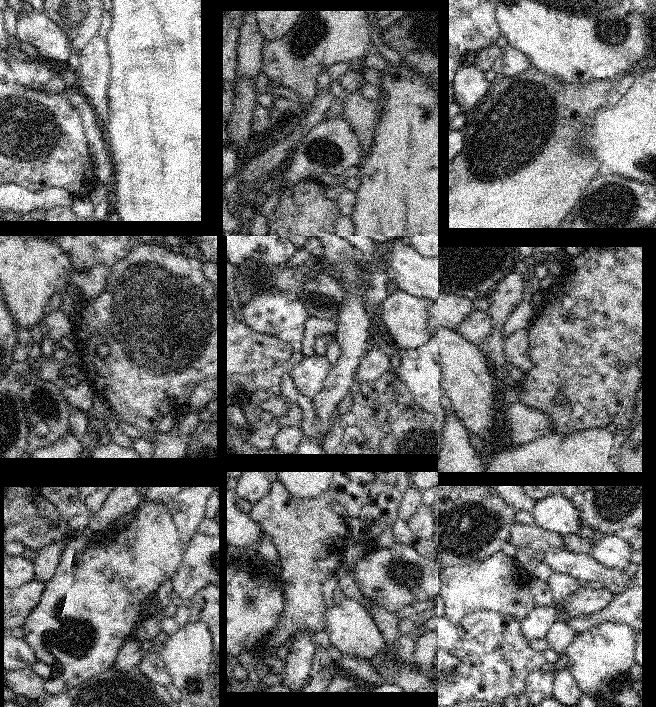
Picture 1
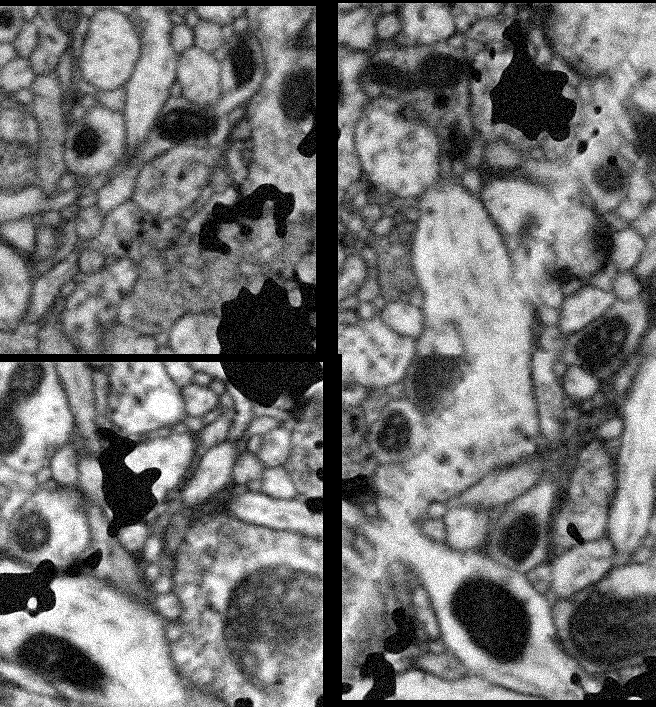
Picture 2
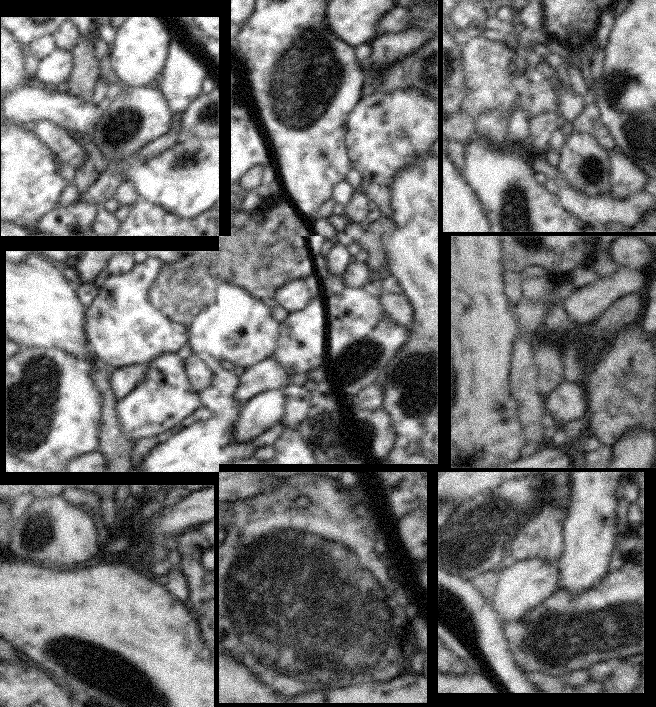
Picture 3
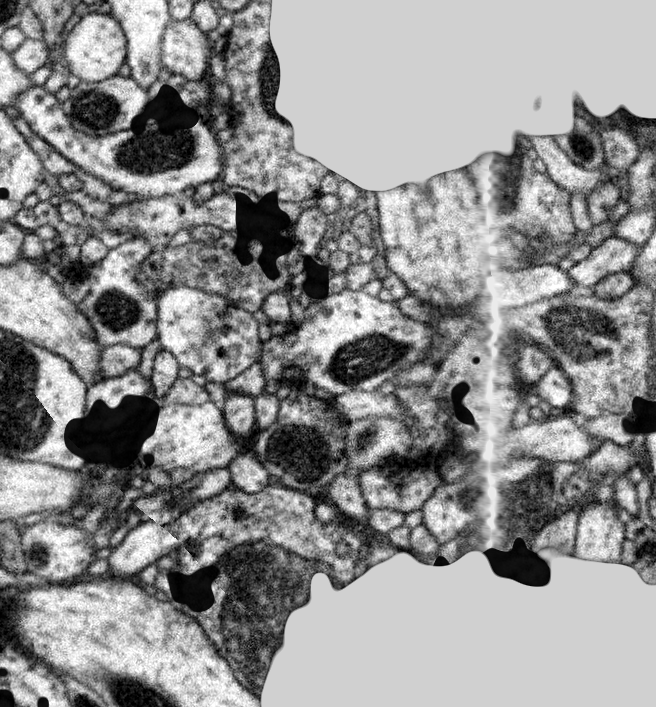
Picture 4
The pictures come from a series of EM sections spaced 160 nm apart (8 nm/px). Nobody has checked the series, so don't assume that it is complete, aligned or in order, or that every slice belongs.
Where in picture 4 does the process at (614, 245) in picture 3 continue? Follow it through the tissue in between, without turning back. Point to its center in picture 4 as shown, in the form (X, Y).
(636, 227)

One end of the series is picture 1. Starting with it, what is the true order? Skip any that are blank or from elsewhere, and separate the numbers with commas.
1, 2, 3, 4

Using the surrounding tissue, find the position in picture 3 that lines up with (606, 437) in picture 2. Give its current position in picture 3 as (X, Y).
(595, 451)

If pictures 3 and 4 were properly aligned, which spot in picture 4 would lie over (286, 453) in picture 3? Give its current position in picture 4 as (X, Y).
(254, 471)

